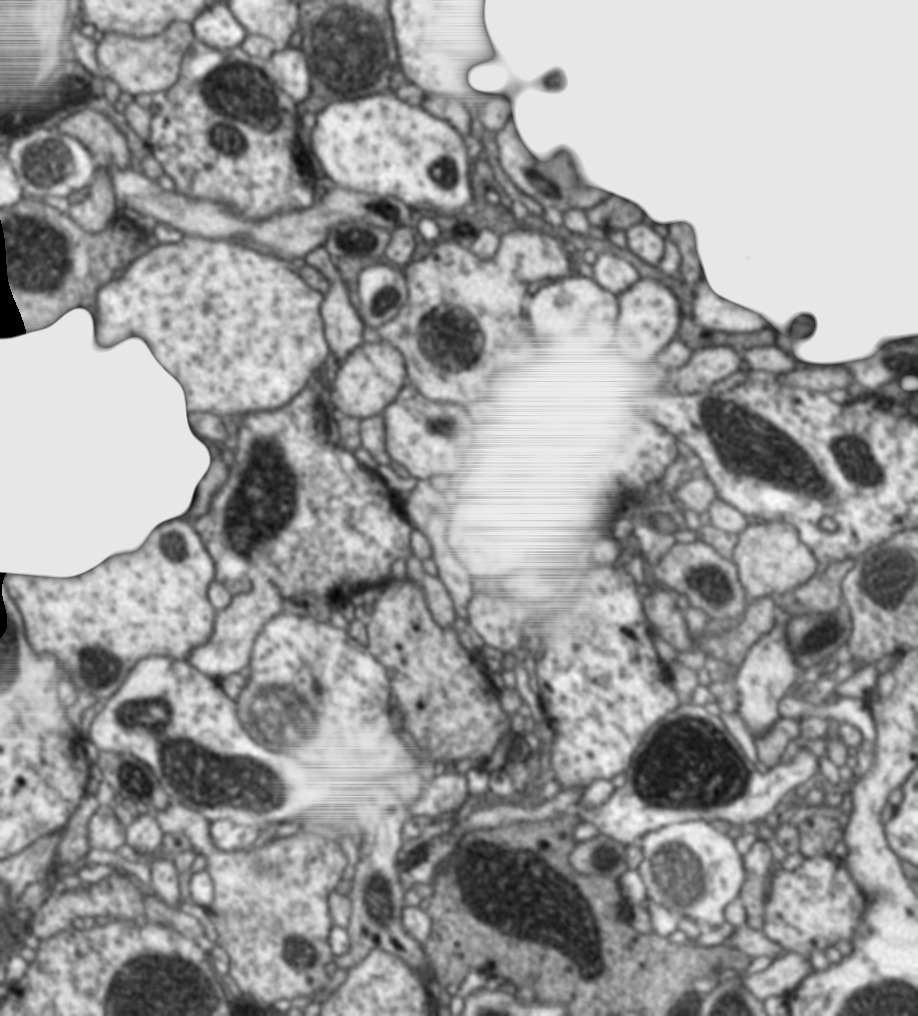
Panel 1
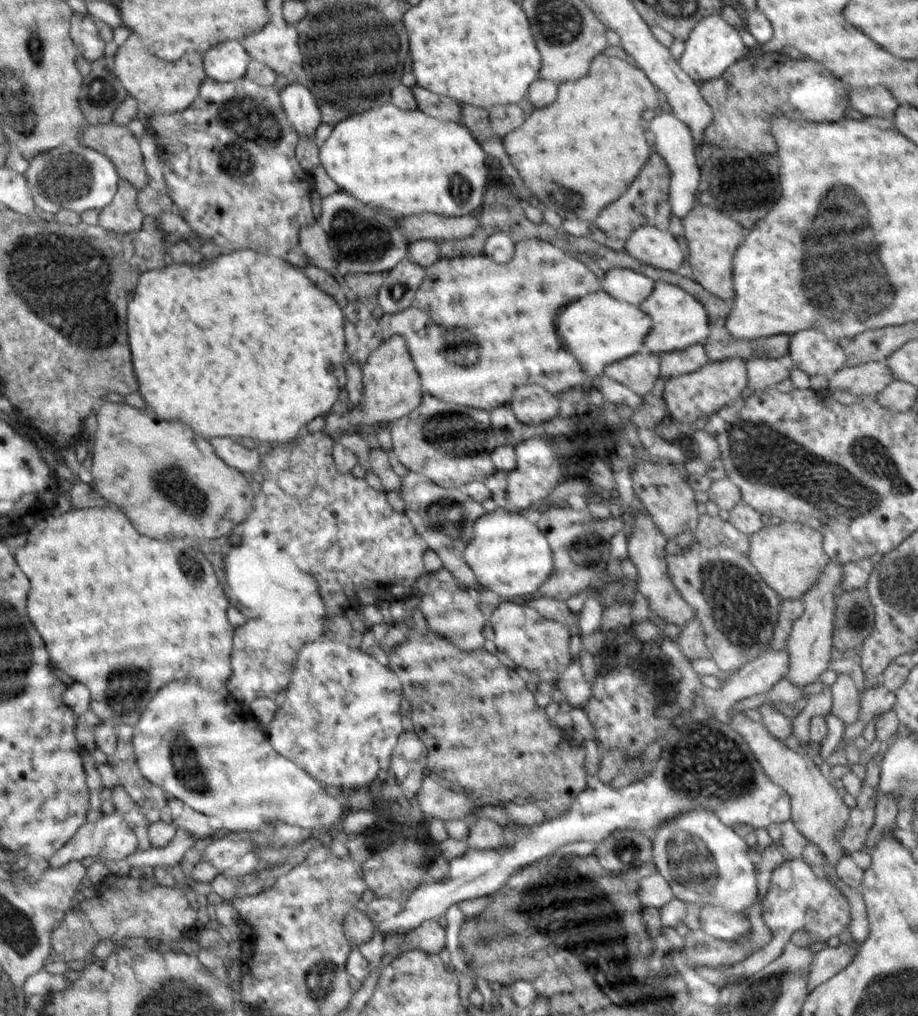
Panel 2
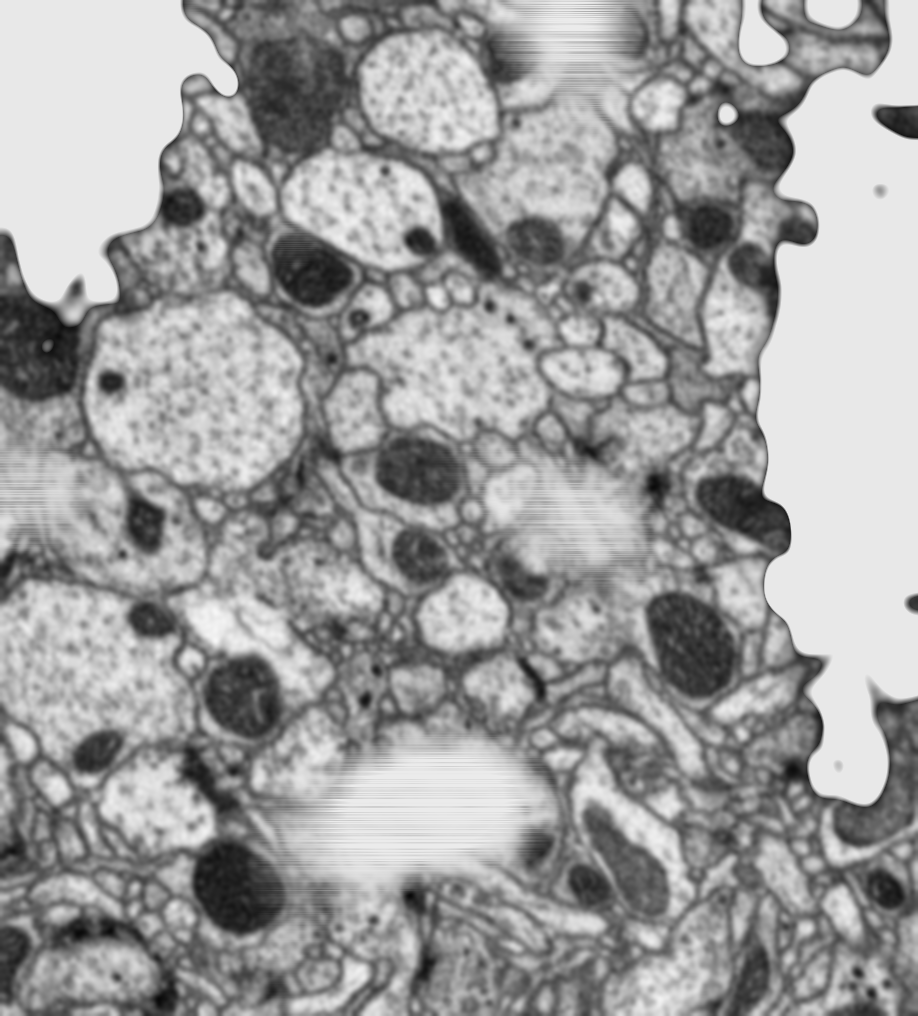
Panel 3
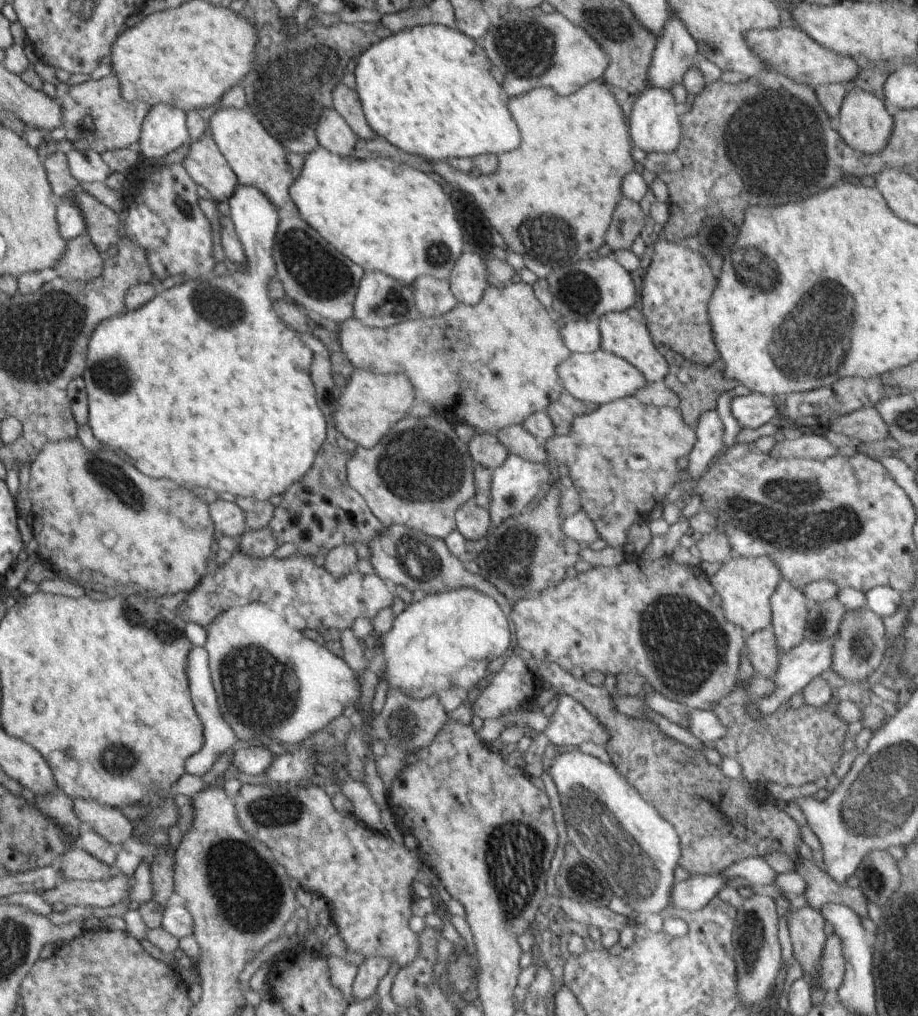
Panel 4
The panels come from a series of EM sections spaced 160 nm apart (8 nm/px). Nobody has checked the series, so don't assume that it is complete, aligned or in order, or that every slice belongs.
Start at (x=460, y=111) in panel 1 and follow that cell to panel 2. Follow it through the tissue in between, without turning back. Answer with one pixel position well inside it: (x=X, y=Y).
(x=440, y=107)

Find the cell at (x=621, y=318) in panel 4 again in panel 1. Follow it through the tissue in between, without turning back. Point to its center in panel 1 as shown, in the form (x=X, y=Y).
(x=649, y=319)

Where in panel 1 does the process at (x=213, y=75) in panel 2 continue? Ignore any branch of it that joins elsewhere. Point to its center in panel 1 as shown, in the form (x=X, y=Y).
(x=217, y=27)

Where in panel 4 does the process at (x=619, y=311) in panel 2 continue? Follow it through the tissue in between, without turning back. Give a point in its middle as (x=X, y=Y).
(x=599, y=378)

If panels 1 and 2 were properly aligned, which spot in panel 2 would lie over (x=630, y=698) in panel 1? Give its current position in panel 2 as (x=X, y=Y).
(x=652, y=701)

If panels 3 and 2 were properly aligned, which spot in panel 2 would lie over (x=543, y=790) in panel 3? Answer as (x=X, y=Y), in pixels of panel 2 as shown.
(x=582, y=752)

